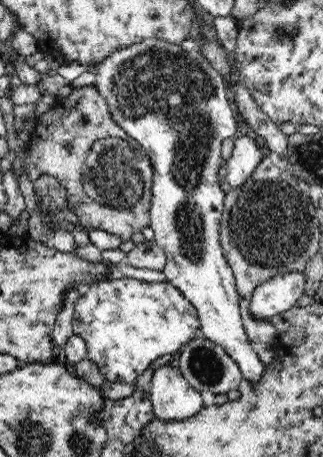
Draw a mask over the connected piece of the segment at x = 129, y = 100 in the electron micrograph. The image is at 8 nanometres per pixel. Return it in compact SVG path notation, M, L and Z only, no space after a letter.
M147 39L147 41L139 43L139 45L133 45L133 48L120 50L118 53L111 54L111 57L107 57L107 60L104 60L101 64L93 64L93 69L95 67L98 68L98 71L93 86L94 89L107 100L112 117L117 123L123 127L123 130L129 134L129 136L135 138L148 153L153 174L150 227L155 233L153 242L167 254L167 261L163 271L164 274L168 281L176 286L177 289L180 289L182 294L195 306L201 325L200 329L205 334L204 337L220 345L225 350L225 353L238 365L244 379L253 385L259 383L259 381L263 379L266 364L259 358L257 351L253 349L253 342L246 335L246 328L244 327L241 314L239 313L239 311L241 311L239 308L240 295L239 292L237 292L235 274L231 269L231 264L227 262L227 258L225 257L225 251L223 251L223 246L221 246L219 233L225 197L225 193L221 190L219 180L217 180L219 165L224 161L221 156L221 147L223 147L222 141L225 141L225 139L235 139L236 131L239 126L241 126L235 114L225 78L222 76L222 73L216 71L209 62L207 62L205 55L203 55L201 51L185 53L181 50L179 45L173 45L169 41L163 41L162 39Z

